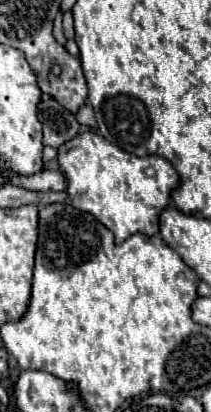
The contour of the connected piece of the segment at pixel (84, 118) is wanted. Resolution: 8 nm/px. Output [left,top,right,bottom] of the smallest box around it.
[76,105,96,127]

